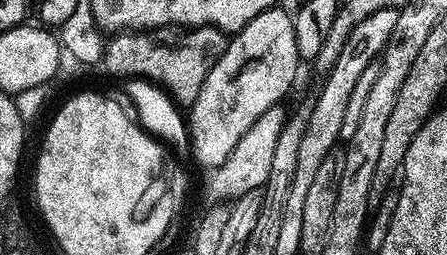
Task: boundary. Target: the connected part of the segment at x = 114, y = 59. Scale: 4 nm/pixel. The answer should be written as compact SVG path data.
M212 25L193 27L161 27L137 31L118 31L105 42L101 64L114 77L145 78L159 85L179 106L189 107L196 103L208 71L224 55L227 34Z

